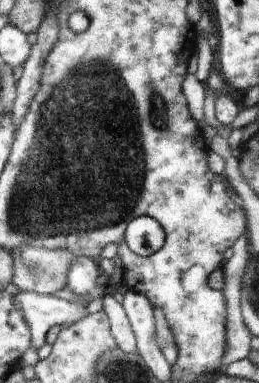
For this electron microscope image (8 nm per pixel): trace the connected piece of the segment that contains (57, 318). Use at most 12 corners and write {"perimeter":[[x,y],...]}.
{"perimeter":[[19,292],[17,306],[44,345],[55,325],[87,315],[78,298]]}

